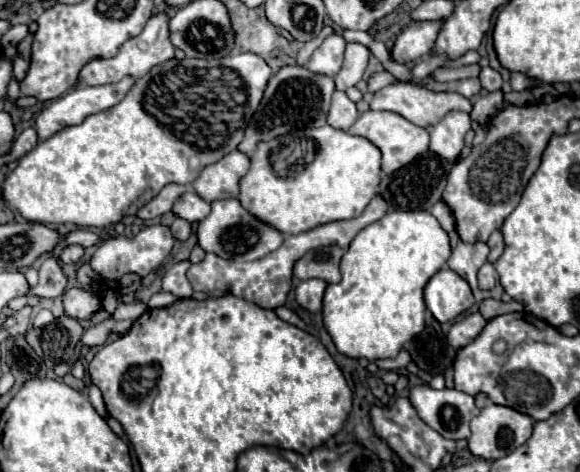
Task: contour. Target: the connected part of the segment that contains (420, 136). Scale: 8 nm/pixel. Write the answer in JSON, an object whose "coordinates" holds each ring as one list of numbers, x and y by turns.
{"coordinates":[[369,109,363,115,359,115,359,119,351,125,349,133,365,137,381,149,385,173,393,173,399,167,411,163,415,157,425,153,429,147,429,131,425,127,413,125,411,121,407,121,405,117,401,117,399,113,393,113,393,111,371,111]]}

